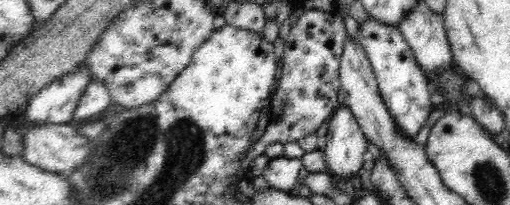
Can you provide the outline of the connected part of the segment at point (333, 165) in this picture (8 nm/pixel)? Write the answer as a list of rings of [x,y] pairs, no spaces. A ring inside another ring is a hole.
[[[336,105],[325,137],[325,171],[334,181],[348,179],[361,167],[369,143],[355,115],[344,105]]]

